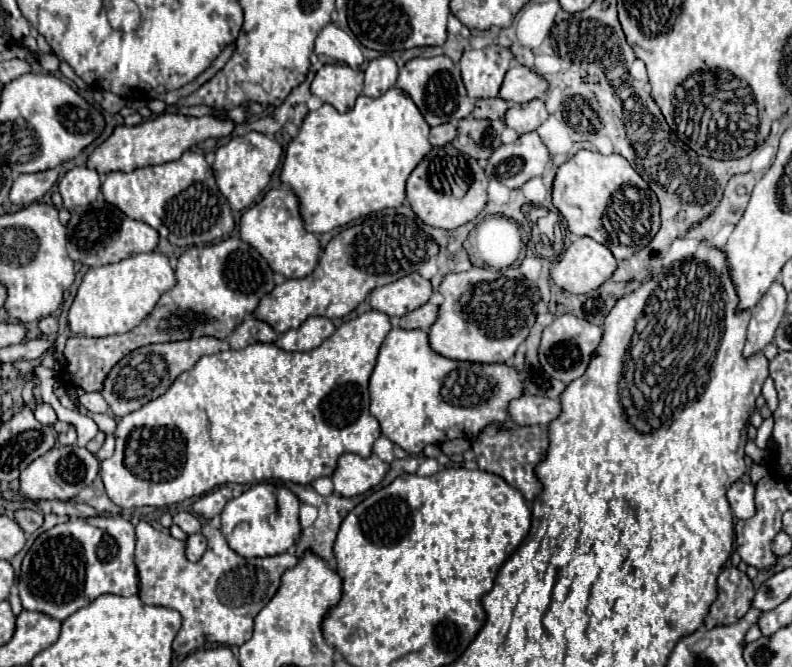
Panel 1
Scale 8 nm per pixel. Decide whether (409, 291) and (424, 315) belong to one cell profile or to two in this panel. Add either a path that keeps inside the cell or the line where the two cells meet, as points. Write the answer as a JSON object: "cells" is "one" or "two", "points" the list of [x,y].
{"cells":"two","points":[[397,319],[401,316],[404,316],[407,312],[412,312],[414,309],[419,308],[419,306],[426,304],[426,301],[432,300]]}

